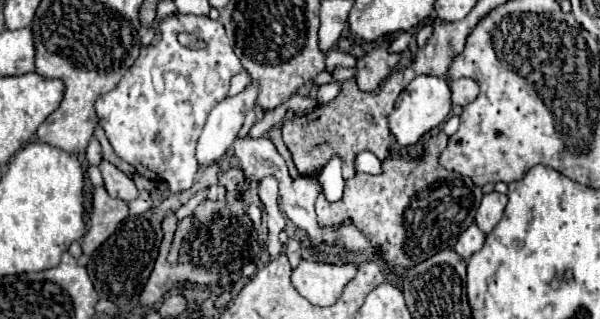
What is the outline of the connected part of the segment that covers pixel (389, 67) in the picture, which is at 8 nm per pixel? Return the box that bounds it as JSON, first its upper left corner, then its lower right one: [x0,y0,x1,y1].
[356,46,402,92]

